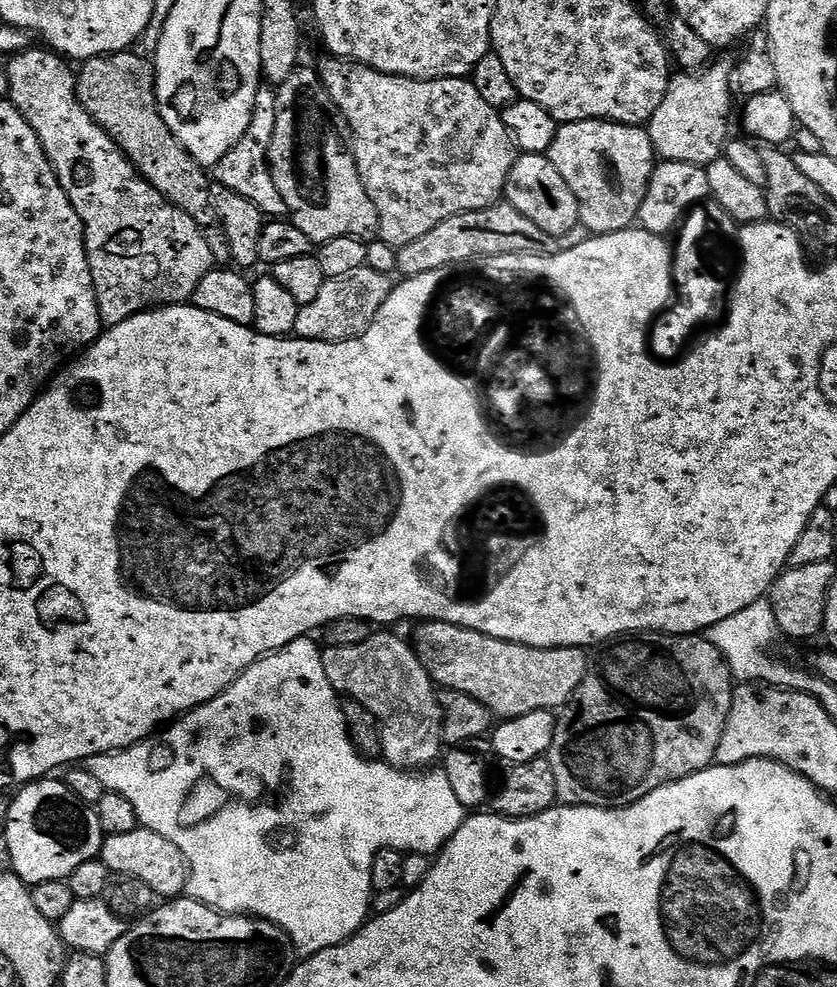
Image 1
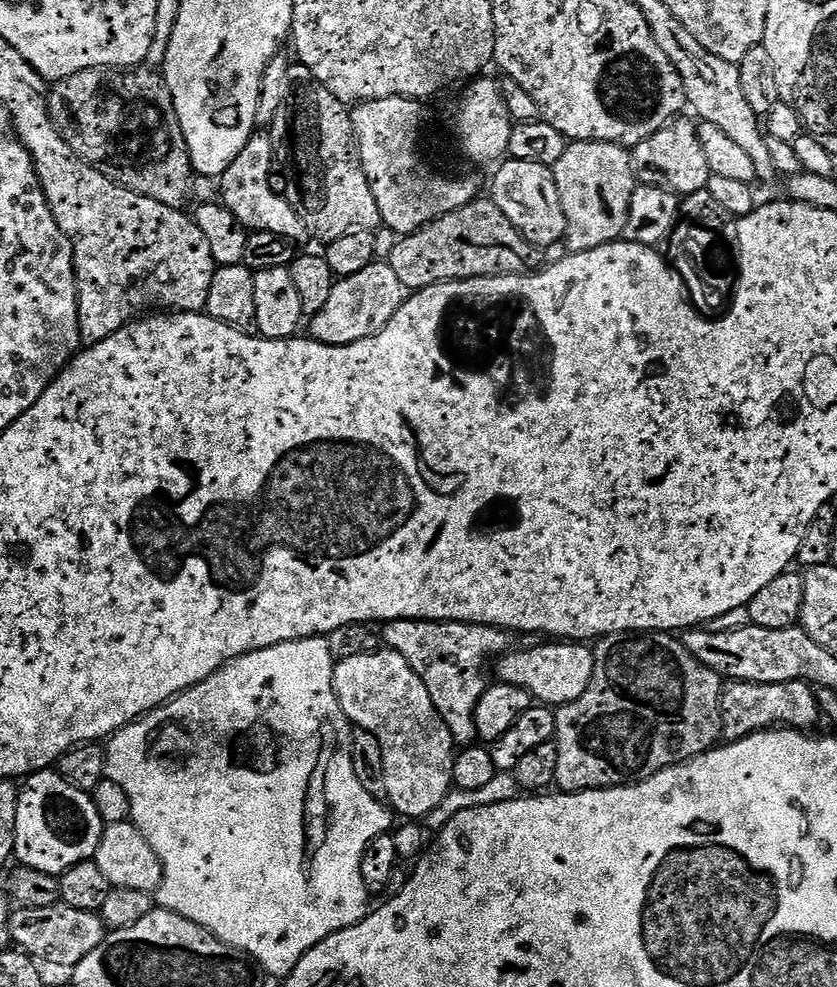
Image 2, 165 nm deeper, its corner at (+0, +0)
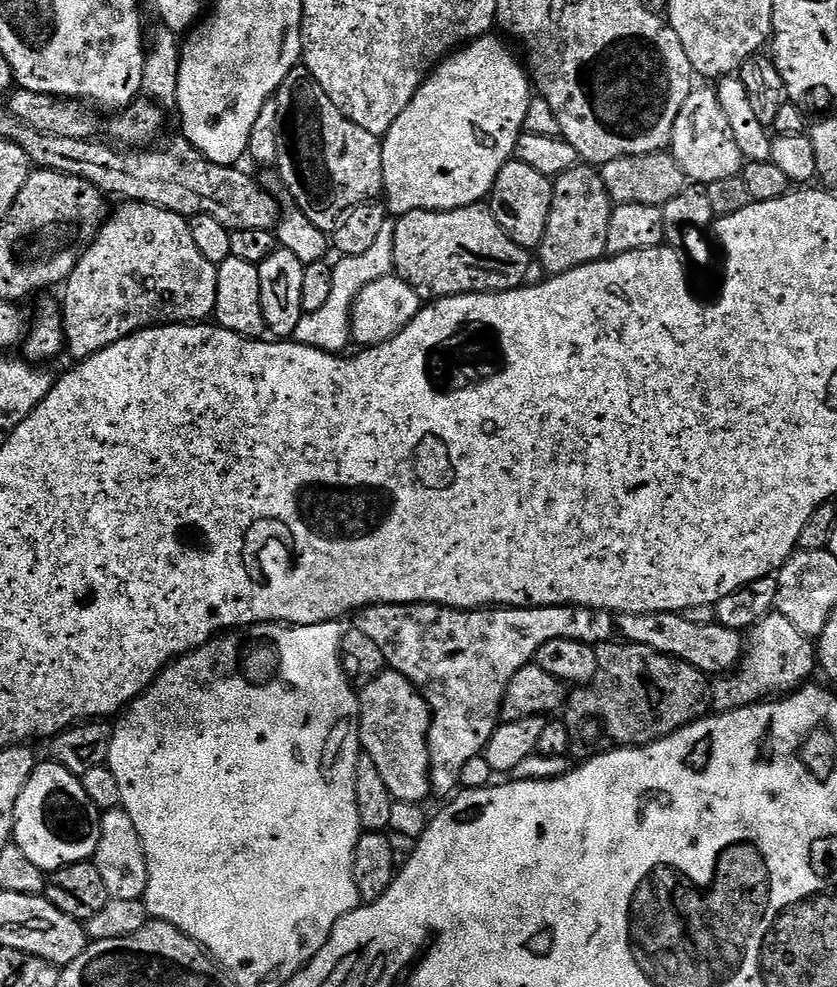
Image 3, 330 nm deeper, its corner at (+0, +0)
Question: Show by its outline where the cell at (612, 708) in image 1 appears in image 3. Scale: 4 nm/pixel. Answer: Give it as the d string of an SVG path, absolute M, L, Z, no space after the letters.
M609 642L595 645L598 658L598 670L592 683L583 690L571 693L572 712L565 711L562 719L567 724L573 741L592 740L599 734L600 728L620 746L639 746L653 744L663 736L669 736L687 724L692 724L710 712L710 680L694 666L682 662L673 656L664 656L650 646L638 646L627 642Z

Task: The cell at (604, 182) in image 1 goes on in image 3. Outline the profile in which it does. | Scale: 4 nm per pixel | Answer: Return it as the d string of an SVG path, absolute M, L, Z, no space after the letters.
M577 166L555 177L552 213L538 249L538 262L548 276L566 274L578 266L605 259L608 250L606 234L610 230L613 207L612 199L608 197L606 186L595 167Z

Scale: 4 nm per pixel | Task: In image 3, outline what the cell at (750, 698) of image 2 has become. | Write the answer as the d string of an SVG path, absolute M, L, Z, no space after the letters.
M773 610L766 618L762 618L747 633L746 651L738 667L727 673L720 674L710 684L710 708L713 713L729 712L730 710L742 710L751 704L767 702L773 698L783 698L798 688L805 687L812 675L817 675L818 661L816 658L816 646L813 637L802 634L790 618L786 618L781 612Z

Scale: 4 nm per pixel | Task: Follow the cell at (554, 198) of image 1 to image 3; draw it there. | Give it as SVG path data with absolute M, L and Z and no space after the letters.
M514 158L504 164L502 170L498 170L498 178L490 193L490 207L502 230L506 230L506 234L510 234L518 246L529 250L539 249L552 213L552 186L553 181L549 177L538 174L538 170Z

